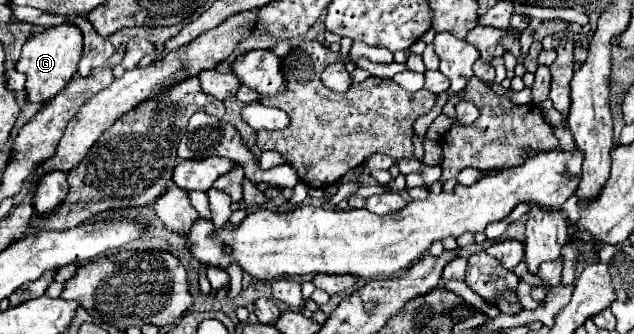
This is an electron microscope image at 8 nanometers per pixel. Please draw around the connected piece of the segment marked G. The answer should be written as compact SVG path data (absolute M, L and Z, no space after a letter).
M64 22L60 26L48 28L38 32L26 40L22 46L22 56L16 62L16 70L26 74L26 92L30 102L48 102L54 98L66 84L70 82L72 74L78 70L78 62L82 58L82 32L76 24Z

